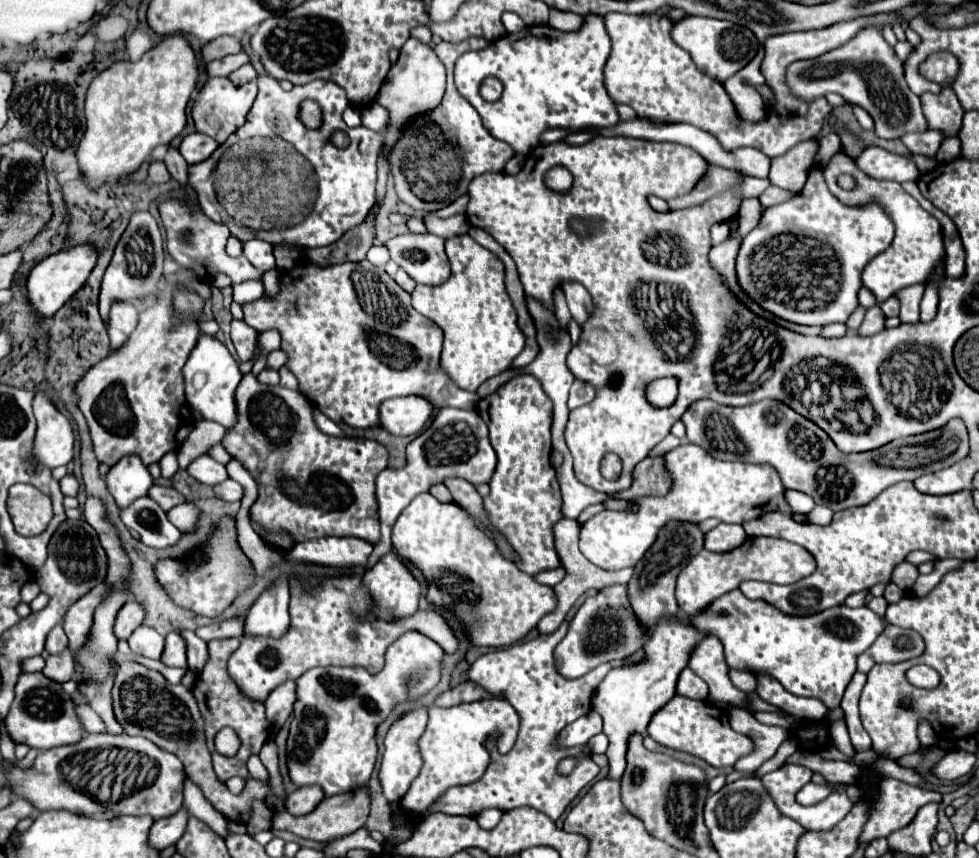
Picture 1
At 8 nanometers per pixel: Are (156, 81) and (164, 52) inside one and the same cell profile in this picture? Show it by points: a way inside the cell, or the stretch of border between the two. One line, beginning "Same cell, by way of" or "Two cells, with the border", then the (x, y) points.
Same cell, by way of (163, 67)

